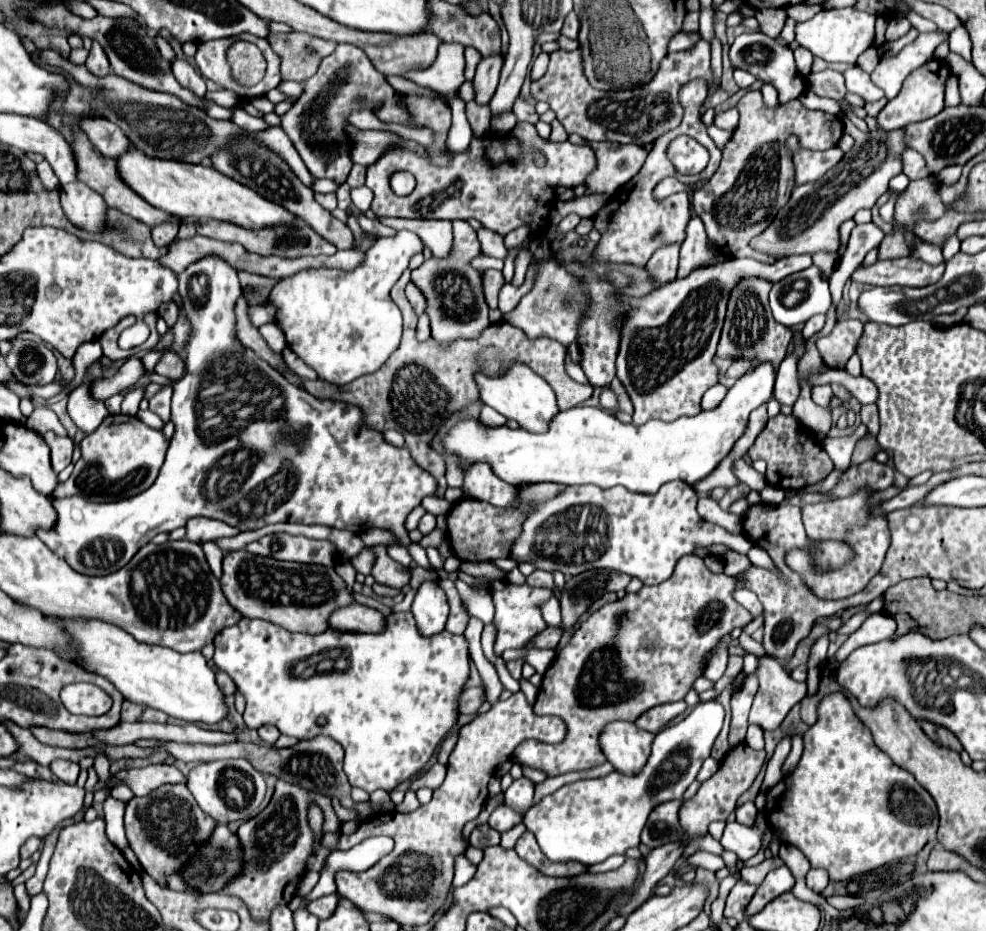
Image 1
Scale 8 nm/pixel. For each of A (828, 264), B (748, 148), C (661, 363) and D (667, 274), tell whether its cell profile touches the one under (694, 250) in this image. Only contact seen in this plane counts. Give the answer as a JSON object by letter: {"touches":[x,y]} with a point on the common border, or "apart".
{"A":"apart","B":{"touches":[704,227]},"C":{"touches":[696,268]},"D":{"touches":[677,262]}}

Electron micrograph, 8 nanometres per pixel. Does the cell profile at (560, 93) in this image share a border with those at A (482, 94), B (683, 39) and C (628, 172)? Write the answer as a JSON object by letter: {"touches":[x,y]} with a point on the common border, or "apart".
{"A":"apart","B":{"touches":[685,49]},"C":{"touches":[617,142]}}

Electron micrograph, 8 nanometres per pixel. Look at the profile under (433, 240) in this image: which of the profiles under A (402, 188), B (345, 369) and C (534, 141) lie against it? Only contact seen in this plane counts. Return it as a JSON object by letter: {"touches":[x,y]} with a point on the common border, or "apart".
{"A":"apart","B":{"touches":[412,232]},"C":{"touches":[416,218]}}

